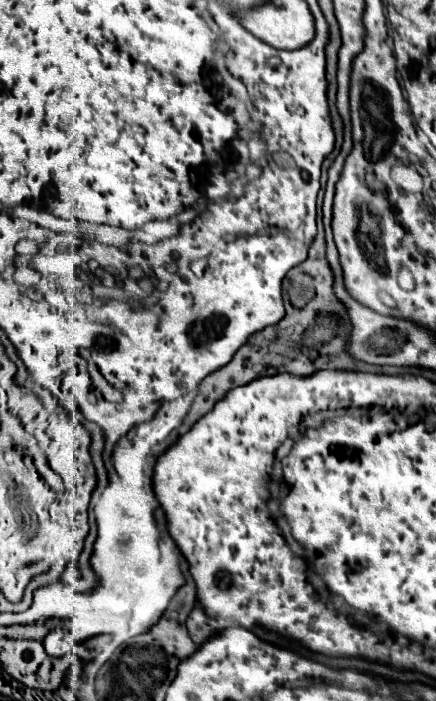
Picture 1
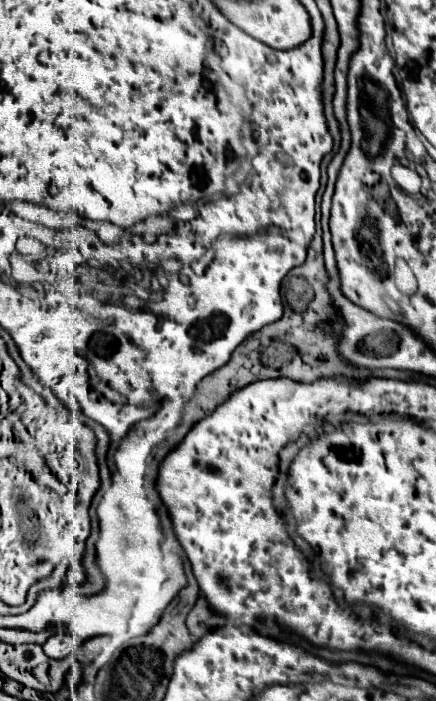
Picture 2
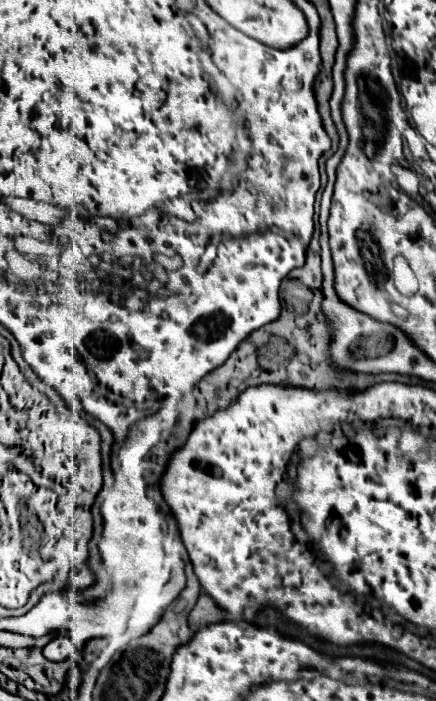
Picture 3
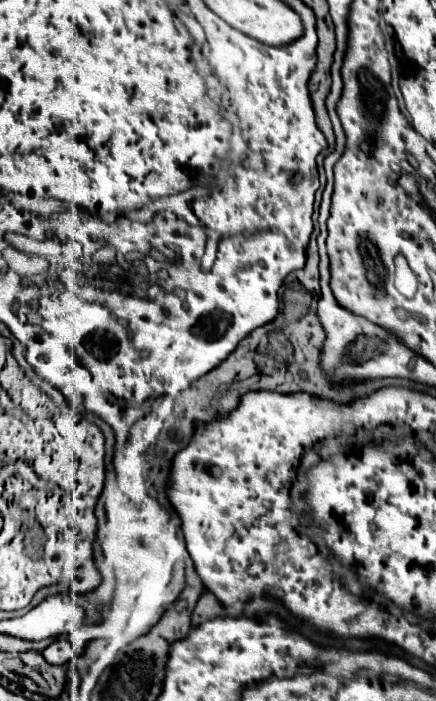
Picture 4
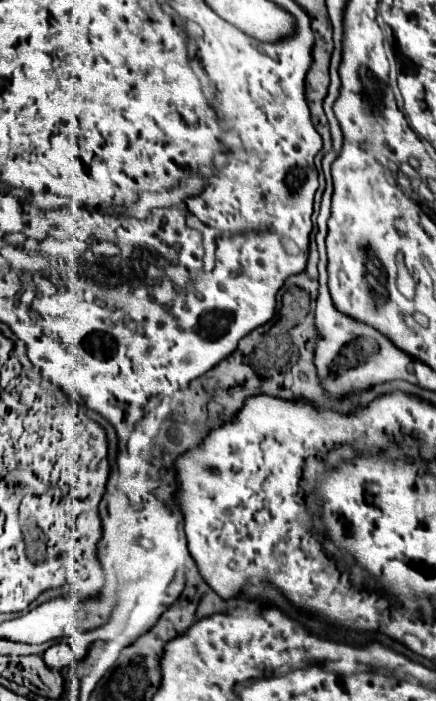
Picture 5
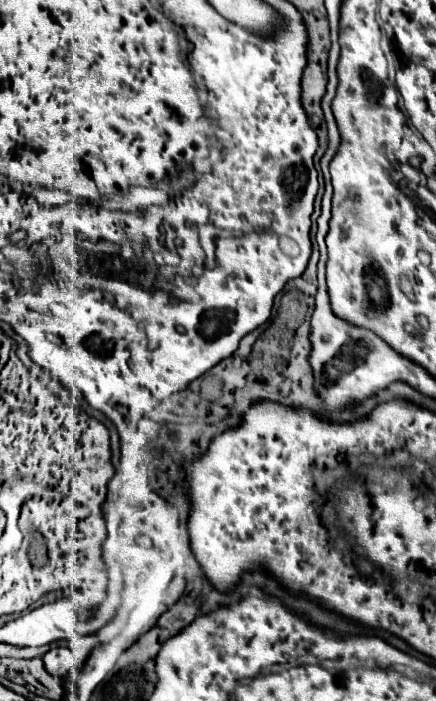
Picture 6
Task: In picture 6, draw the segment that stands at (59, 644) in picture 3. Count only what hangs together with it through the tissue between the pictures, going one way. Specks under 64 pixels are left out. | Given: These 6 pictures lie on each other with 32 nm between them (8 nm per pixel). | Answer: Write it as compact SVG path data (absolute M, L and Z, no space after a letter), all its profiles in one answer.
M56 646L52 650L48 650L44 654L44 666L50 674L56 674L56 676L68 676L70 674L70 666L74 666L74 656L70 652L68 646Z

